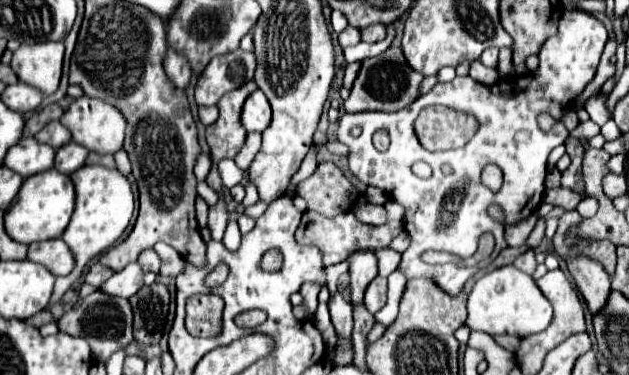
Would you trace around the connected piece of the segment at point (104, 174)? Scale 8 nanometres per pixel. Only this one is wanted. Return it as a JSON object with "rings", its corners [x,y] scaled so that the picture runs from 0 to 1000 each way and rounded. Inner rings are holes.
{"rings":[[[134,443],[134,448],[124,448],[111,475],[121,496],[121,560],[99,635],[118,672],[121,709],[108,736],[89,741],[76,816],[86,816],[99,800],[99,789],[111,771],[111,763],[127,741],[127,725],[140,704],[140,693],[146,693],[153,677],[175,661],[197,624],[213,565],[213,523],[210,523],[207,485],[188,453],[165,448],[165,443]]]}

